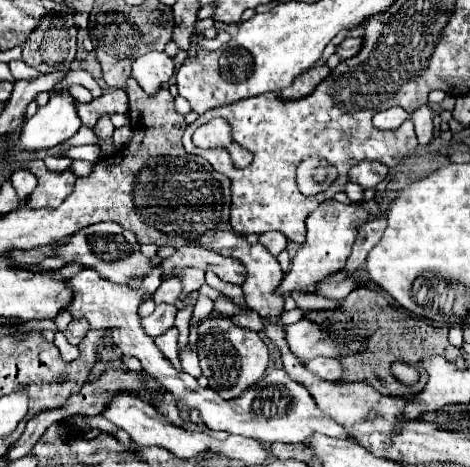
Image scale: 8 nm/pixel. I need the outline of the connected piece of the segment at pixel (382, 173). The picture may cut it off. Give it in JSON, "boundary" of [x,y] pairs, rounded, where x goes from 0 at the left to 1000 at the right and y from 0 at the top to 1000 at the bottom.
{"boundary":[[[768,345],[743,370],[747,388],[764,392],[777,405],[802,400],[823,375],[828,375],[828,358],[806,349],[806,345]]]}

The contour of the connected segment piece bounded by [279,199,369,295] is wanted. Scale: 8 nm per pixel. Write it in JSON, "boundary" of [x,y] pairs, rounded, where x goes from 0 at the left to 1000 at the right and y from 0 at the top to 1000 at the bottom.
{"boundary":[[[713,426],[687,430],[657,465],[653,465],[653,516],[645,520],[640,537],[628,546],[623,563],[619,563],[619,580],[602,593],[594,627],[598,632],[615,632],[623,623],[632,627],[670,627],[674,610],[704,585],[717,585],[721,576],[730,576],[747,529],[755,520],[760,507],[760,490],[747,486],[751,473],[768,473],[777,478],[785,469],[785,456],[772,448],[772,439],[764,435],[747,435],[747,439],[730,439]]]}

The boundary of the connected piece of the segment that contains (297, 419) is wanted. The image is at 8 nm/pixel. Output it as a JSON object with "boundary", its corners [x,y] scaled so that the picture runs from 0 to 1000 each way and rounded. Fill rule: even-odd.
{"boundary":[[[177,576],[172,585],[155,589],[151,597],[143,597],[143,610],[155,623],[155,645],[143,657],[143,666],[164,683],[181,679],[194,692],[198,704],[232,704],[240,730],[262,747],[262,756],[291,764],[300,773],[304,790],[321,807],[330,807],[372,854],[381,854],[377,859],[381,876],[402,876],[406,880],[411,872],[419,872],[445,919],[487,923],[487,927],[500,927],[500,931],[538,936],[538,940],[568,944],[568,949],[585,949],[585,944],[598,944],[598,949],[657,949],[666,927],[687,927],[696,936],[717,936],[717,940],[747,940],[743,923],[730,910],[713,906],[696,884],[687,884],[674,872],[662,842],[645,824],[623,816],[602,790],[581,790],[577,799],[555,807],[543,824],[534,824],[534,833],[526,833],[500,859],[466,854],[466,846],[453,833],[428,833],[406,803],[377,794],[347,764],[347,756],[334,747],[326,726],[304,709],[300,679],[291,670],[304,627],[326,632],[330,619],[343,610],[338,576],[326,576],[321,589],[309,593],[296,623],[283,623],[270,610],[236,606],[236,602],[219,597],[198,576]]]}

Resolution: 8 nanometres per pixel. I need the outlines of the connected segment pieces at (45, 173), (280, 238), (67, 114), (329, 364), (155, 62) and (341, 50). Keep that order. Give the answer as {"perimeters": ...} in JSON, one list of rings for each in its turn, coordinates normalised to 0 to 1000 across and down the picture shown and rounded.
{"perimeters":[[[[87,340],[66,345],[66,370],[79,379],[79,400],[62,418],[57,439],[66,448],[87,443],[126,443],[155,409],[160,396],[160,370],[155,366],[104,366]]],[[[564,499],[551,507],[551,520],[560,520],[568,529],[568,537],[577,537],[585,550],[606,533],[611,525],[611,507],[606,503],[594,503],[594,499]]],[[[147,195],[113,199],[96,229],[53,255],[49,281],[36,289],[36,310],[45,319],[109,319],[143,298],[151,298],[172,272],[172,255],[160,233],[160,212]]],[[[674,764],[674,769],[662,769],[653,773],[653,790],[666,790],[666,799],[674,799],[679,807],[687,812],[700,812],[700,816],[721,816],[730,803],[730,782],[717,773],[717,769],[691,769],[691,764]]],[[[321,109],[283,135],[279,165],[313,203],[330,203],[343,191],[343,182],[368,165],[368,152],[368,126],[355,113]]],[[[734,84],[721,101],[717,101],[717,118],[726,126],[738,126],[738,122],[755,122],[764,109],[768,109],[768,96],[772,96],[772,84]]]]}

